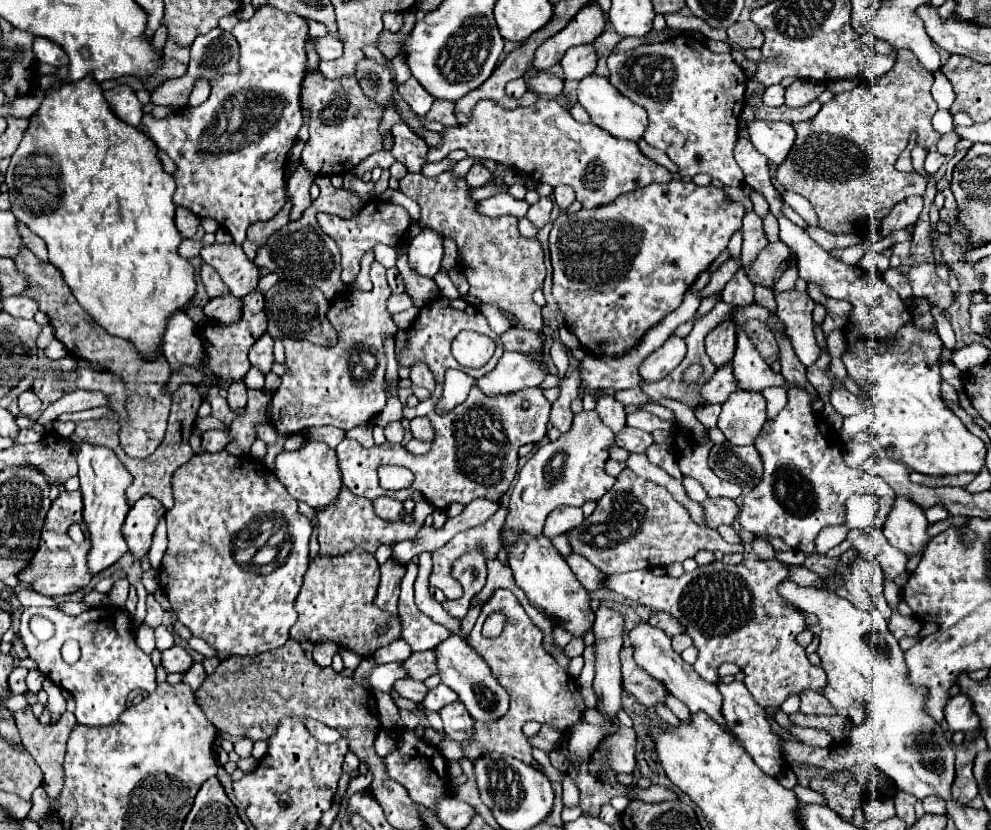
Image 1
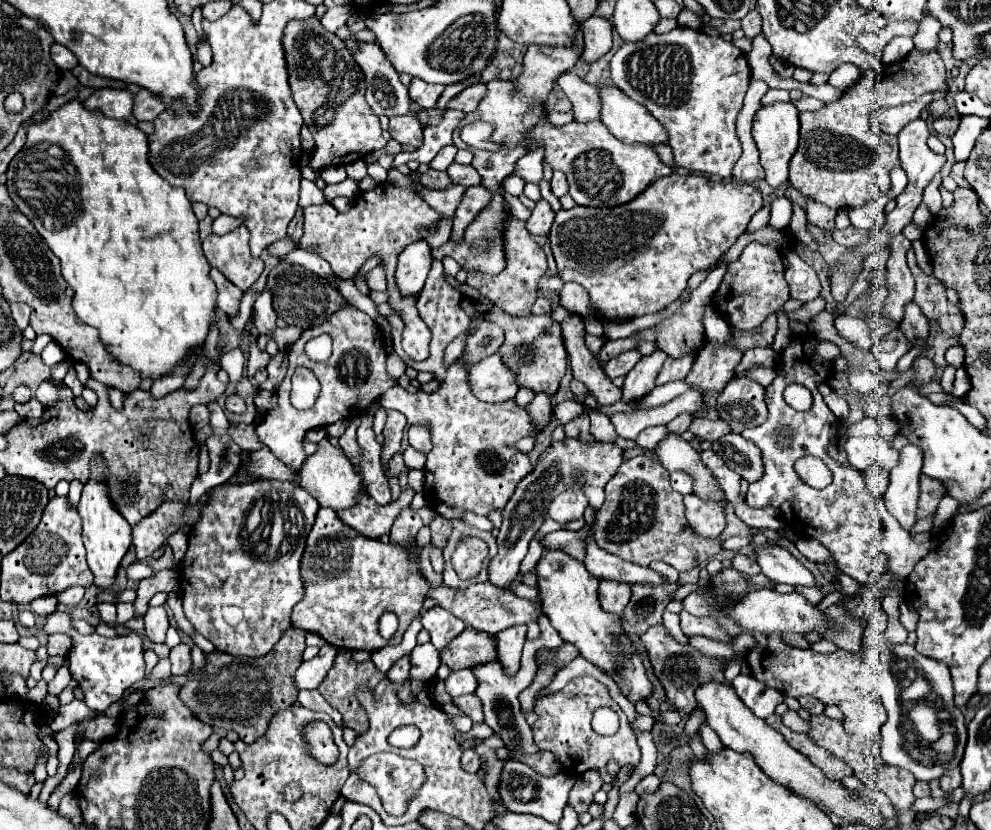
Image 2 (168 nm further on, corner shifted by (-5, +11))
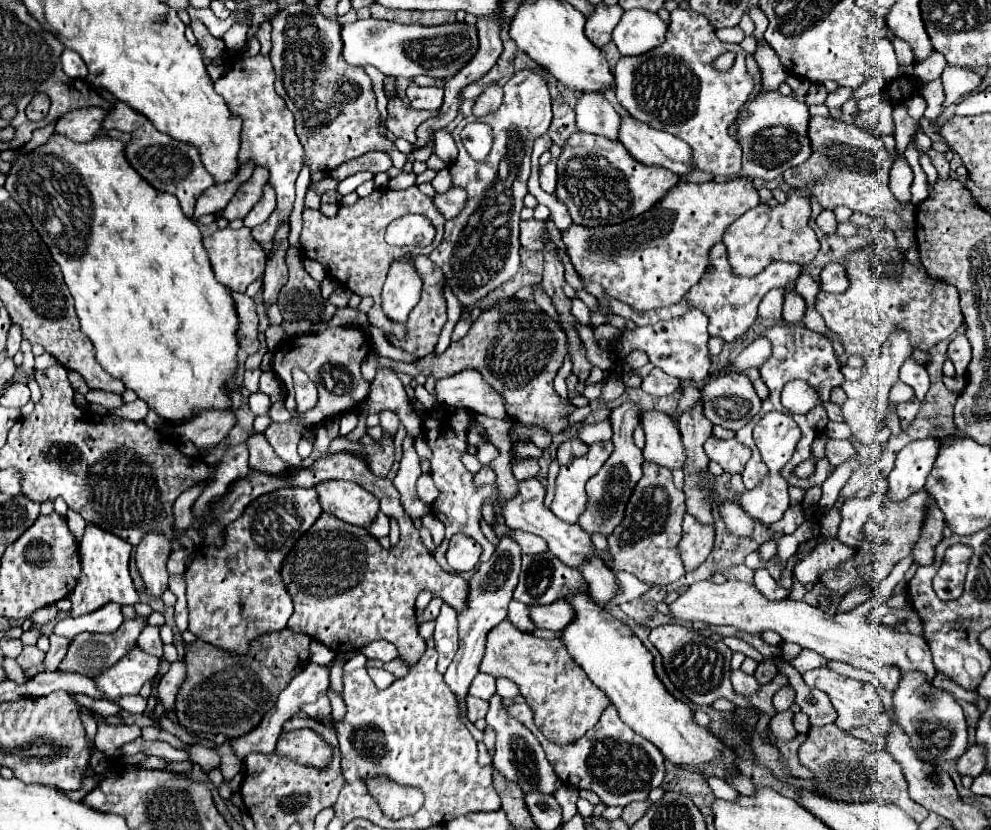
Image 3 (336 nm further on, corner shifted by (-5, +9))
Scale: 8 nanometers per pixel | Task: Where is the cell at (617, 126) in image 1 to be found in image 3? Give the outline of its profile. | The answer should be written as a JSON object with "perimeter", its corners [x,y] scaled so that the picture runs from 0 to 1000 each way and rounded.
{"perimeter":[[[628,142],[626,171],[650,200],[666,200],[682,212],[692,212],[700,205],[698,181],[690,169],[660,157],[640,142]]]}

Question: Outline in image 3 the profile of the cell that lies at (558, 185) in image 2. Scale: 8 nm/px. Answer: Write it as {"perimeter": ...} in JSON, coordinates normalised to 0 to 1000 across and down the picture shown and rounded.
{"perimeter":[[[553,195],[551,200],[545,202],[545,227],[553,234],[559,231],[559,219],[561,219],[561,198]]]}

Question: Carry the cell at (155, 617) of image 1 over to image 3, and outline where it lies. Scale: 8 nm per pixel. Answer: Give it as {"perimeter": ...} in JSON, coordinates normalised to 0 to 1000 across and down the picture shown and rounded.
{"perimeter":[[[147,754],[139,769],[139,781],[145,783],[147,788],[151,790],[157,790],[157,793],[163,793],[163,771],[161,771],[161,764],[159,764],[159,754]]]}

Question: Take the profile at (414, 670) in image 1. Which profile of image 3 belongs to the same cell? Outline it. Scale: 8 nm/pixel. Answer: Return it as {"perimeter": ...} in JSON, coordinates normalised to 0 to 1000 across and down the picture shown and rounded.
{"perimeter":[[[513,747],[494,759],[484,810],[517,819],[525,829],[525,839],[529,839],[531,848],[539,858],[539,872],[563,899],[573,899],[585,892],[597,875],[601,875],[609,853],[616,848],[607,831],[591,817],[591,810],[579,798],[565,769],[541,769],[539,764],[523,759]]]}

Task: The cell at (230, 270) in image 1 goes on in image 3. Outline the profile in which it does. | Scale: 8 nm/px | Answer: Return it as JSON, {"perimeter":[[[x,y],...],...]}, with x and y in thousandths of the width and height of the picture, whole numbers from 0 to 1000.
{"perimeter":[[[250,275],[218,277],[216,282],[206,287],[206,299],[212,306],[212,316],[214,316],[218,337],[222,342],[226,342],[228,347],[232,347],[236,352],[248,352],[250,342],[254,342],[256,337],[264,337],[266,320],[268,320],[268,306],[264,301],[264,296],[256,289],[256,284]]]}

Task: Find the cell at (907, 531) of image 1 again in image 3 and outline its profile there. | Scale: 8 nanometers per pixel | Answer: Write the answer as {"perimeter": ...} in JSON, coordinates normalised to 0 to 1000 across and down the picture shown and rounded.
{"perimeter":[[[934,528],[918,533],[904,549],[904,561],[896,573],[896,593],[902,602],[914,602],[922,593],[930,590],[934,576],[945,557],[949,542],[947,528]]]}

